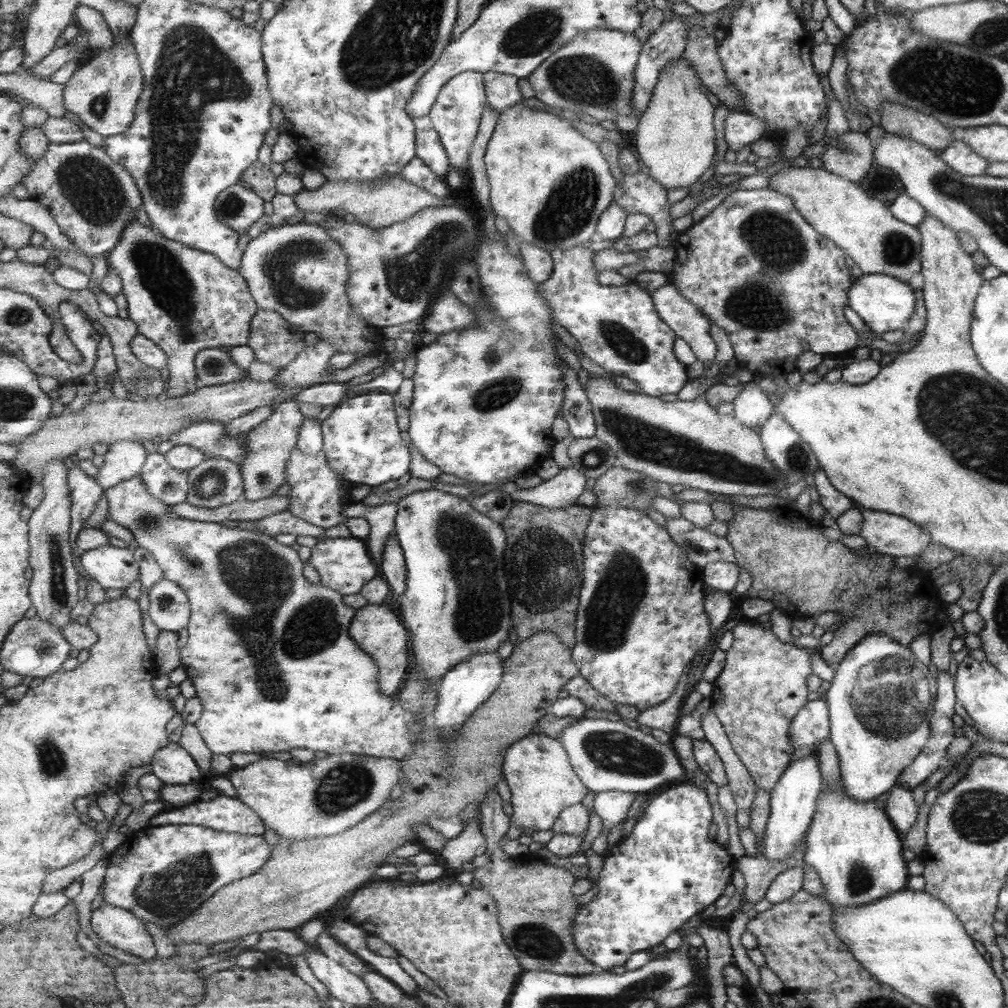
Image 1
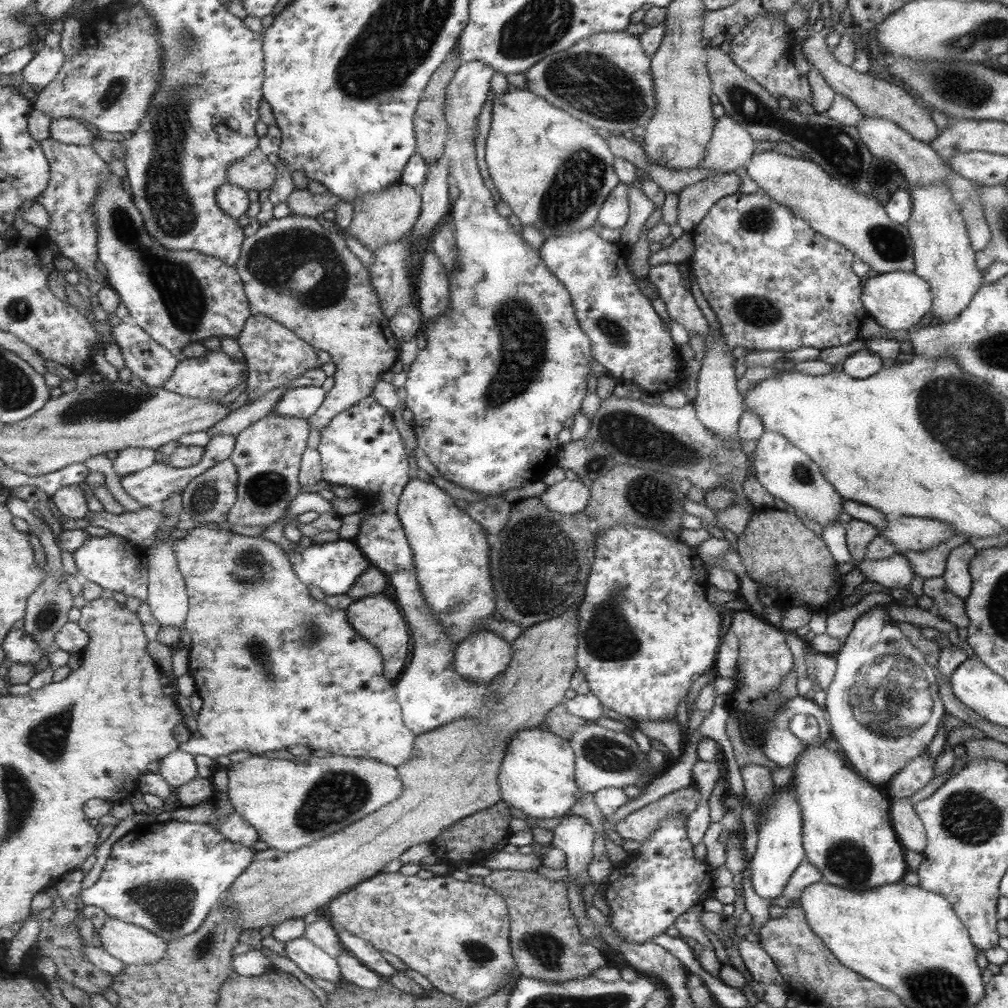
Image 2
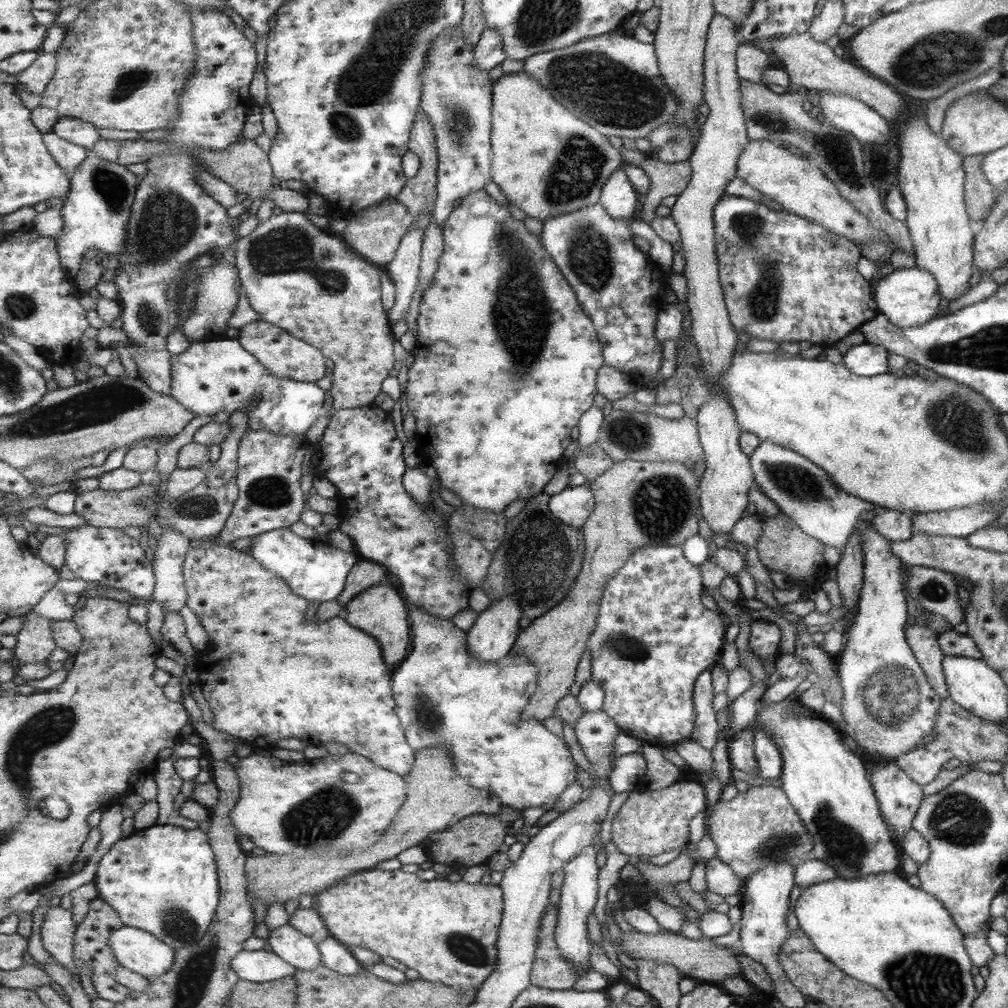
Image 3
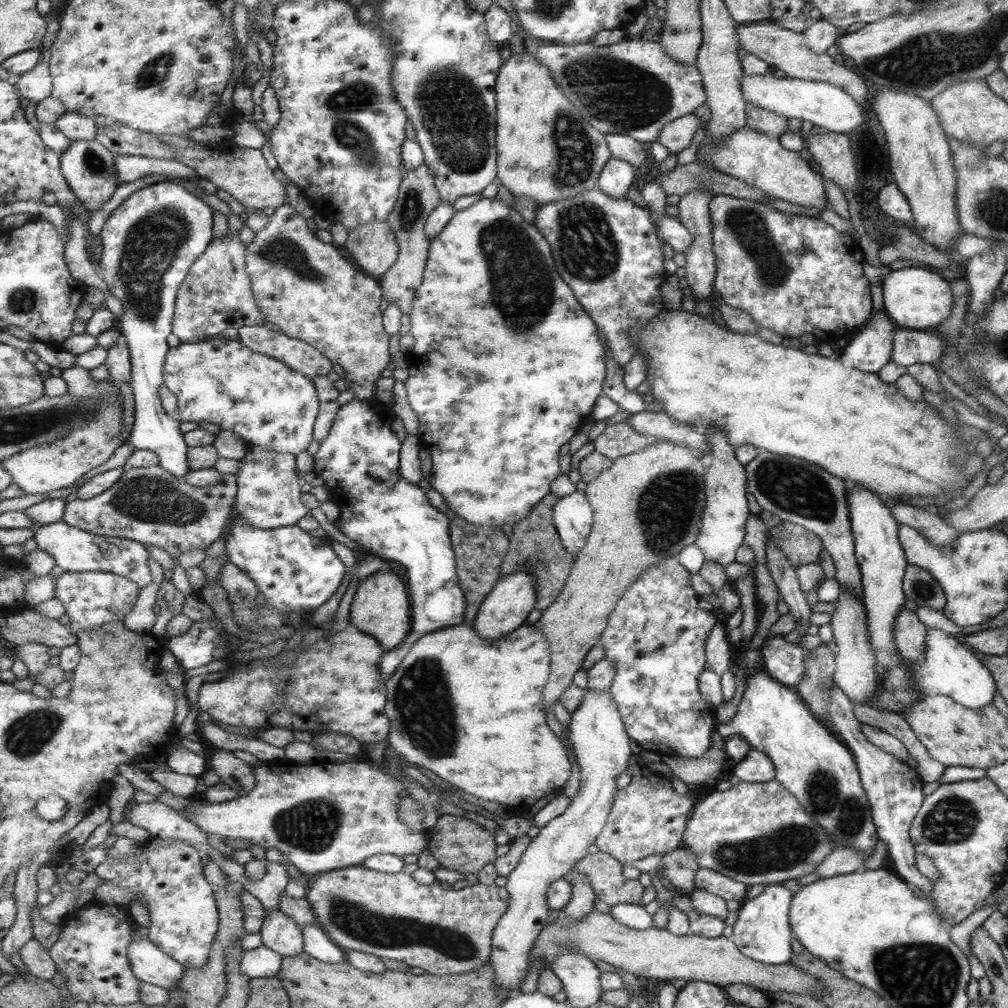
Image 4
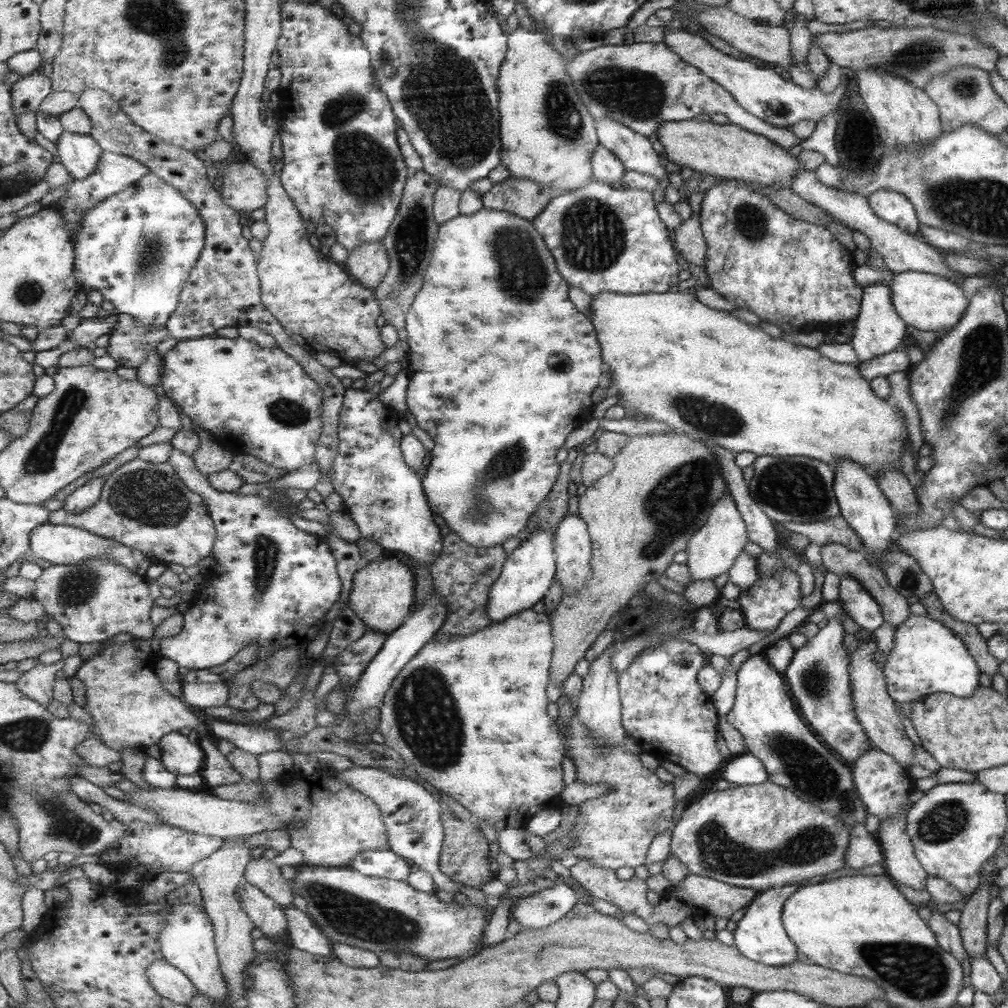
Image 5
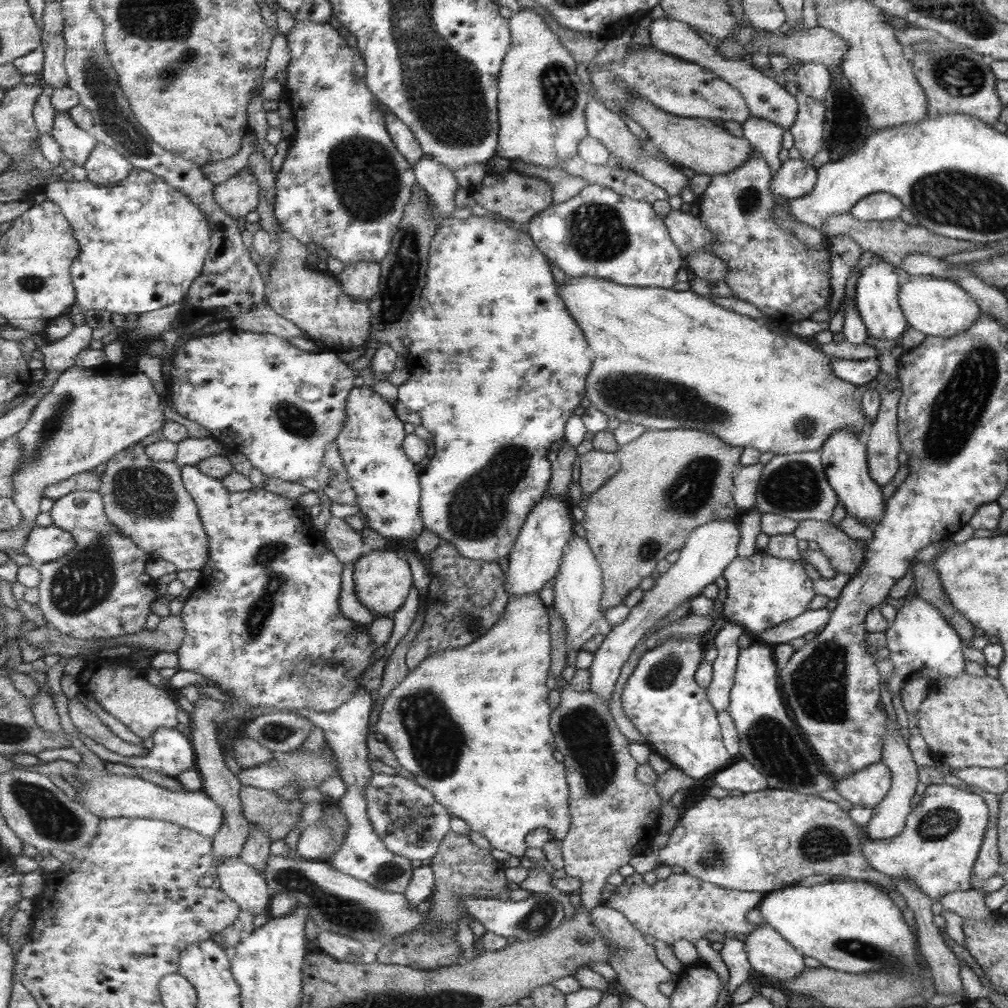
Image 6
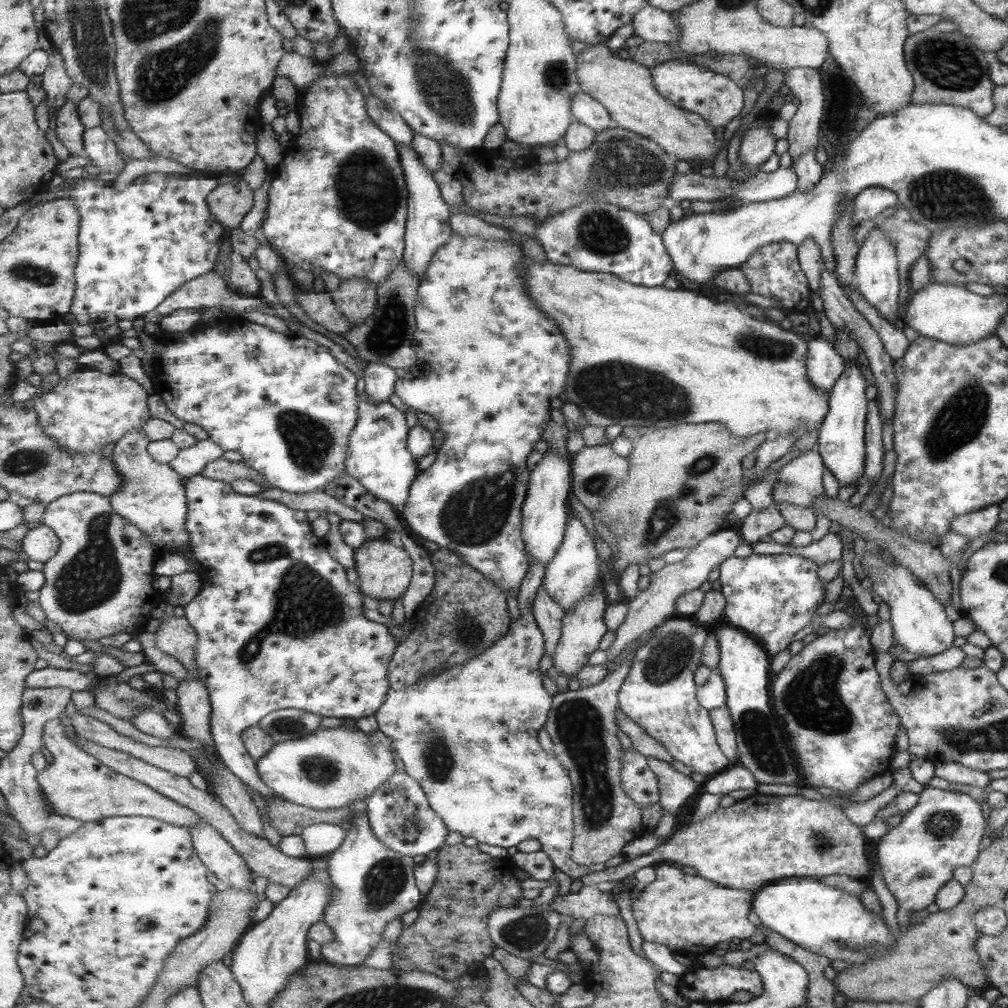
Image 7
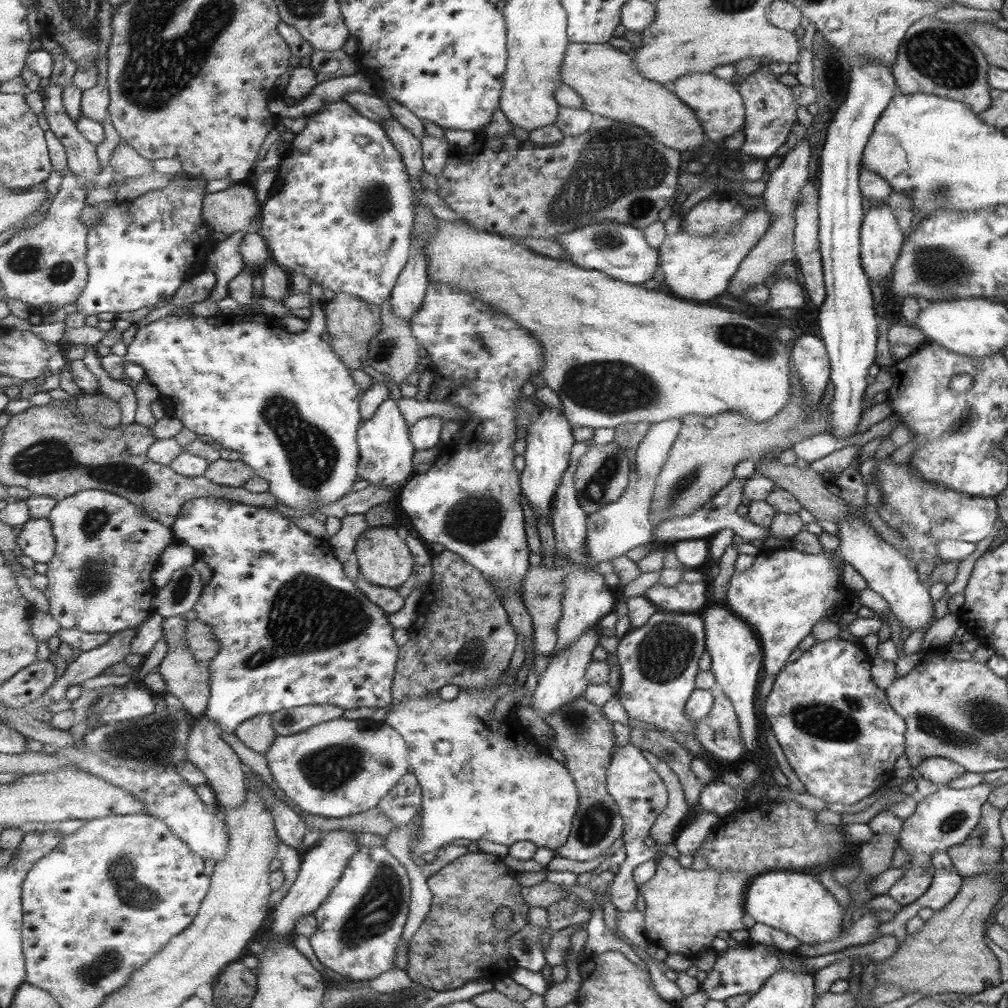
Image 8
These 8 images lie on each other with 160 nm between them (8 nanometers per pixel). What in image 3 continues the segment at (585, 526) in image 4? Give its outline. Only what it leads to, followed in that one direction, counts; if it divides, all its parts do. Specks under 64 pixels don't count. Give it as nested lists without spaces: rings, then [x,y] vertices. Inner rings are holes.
[[[567,486],[552,496],[550,510],[559,521],[583,530],[596,510],[594,491],[587,486]]]

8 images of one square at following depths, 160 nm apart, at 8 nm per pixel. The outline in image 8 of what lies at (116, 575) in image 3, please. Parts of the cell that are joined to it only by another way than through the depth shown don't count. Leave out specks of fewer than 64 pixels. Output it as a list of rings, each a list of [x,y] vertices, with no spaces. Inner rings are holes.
[[[32,519],[17,536],[17,546],[35,563],[49,564],[56,555],[56,536],[49,519]]]

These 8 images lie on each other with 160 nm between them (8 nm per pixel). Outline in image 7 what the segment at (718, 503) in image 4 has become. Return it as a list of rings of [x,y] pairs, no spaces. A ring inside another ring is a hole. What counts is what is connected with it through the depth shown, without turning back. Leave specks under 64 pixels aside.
[[[719,528],[713,534],[700,540],[695,546],[686,550],[683,560],[673,564],[666,564],[656,573],[650,575],[649,585],[642,591],[637,591],[630,601],[626,602],[627,612],[623,624],[617,630],[612,646],[606,651],[607,661],[605,666],[611,664],[624,648],[645,632],[651,632],[660,622],[676,616],[674,602],[688,590],[697,589],[707,578],[711,568],[726,560],[733,554],[735,547],[741,542],[737,532]]]

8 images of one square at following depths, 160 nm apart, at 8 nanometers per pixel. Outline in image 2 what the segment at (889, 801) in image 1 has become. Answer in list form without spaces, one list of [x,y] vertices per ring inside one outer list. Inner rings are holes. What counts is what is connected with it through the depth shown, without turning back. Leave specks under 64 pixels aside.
[[[908,798],[893,799],[890,815],[899,842],[907,850],[921,854],[926,846],[926,832],[912,809],[912,802]]]

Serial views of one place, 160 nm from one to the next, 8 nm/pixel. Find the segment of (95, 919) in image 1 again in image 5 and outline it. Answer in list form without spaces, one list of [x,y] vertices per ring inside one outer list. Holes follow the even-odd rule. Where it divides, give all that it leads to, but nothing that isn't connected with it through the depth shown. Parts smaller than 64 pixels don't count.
[[[166,959],[153,963],[147,971],[151,985],[163,998],[187,1005],[198,994],[194,982]]]

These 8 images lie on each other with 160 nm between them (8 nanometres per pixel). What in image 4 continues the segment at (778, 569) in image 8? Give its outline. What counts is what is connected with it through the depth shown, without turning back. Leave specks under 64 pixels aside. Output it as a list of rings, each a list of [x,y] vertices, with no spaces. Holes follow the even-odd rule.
[[[767,635],[759,651],[763,658],[762,666],[767,671],[767,674],[771,675],[771,678],[775,678],[777,682],[783,683],[783,686],[788,686],[789,689],[797,686],[806,667],[802,650],[796,643],[786,642],[783,640],[783,636]]]

